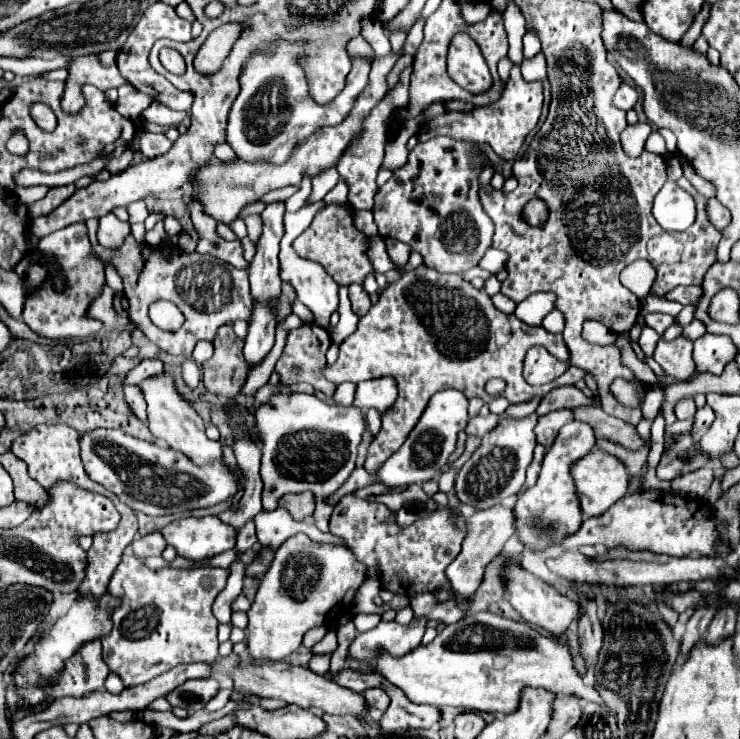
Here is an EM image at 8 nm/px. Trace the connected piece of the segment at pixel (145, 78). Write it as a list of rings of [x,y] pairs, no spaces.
[[[157,1],[153,5],[147,7],[147,11],[143,13],[141,21],[137,23],[137,27],[131,31],[131,35],[127,37],[125,45],[121,47],[119,55],[117,55],[117,67],[121,71],[121,75],[141,93],[149,95],[153,101],[159,101],[171,109],[177,109],[177,111],[189,111],[191,103],[193,103],[193,93],[189,91],[179,91],[175,89],[173,85],[168,82],[165,77],[155,73],[155,69],[149,65],[149,51],[153,47],[153,43],[161,37],[167,37],[167,39],[173,39],[173,41],[191,41],[191,23],[183,21],[173,7]]]

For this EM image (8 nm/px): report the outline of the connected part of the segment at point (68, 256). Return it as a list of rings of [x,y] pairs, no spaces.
[[[75,223],[75,225],[69,225],[61,231],[55,231],[51,235],[43,237],[39,241],[39,249],[49,253],[59,263],[61,271],[67,277],[69,289],[65,293],[57,293],[51,287],[51,279],[47,279],[45,285],[41,287],[41,291],[33,293],[33,297],[29,297],[25,301],[23,321],[37,335],[47,337],[47,339],[87,339],[87,337],[93,337],[95,333],[99,333],[103,329],[103,323],[87,319],[85,313],[87,313],[89,303],[101,293],[101,289],[105,285],[105,273],[103,273],[103,263],[91,255],[91,245],[87,239],[85,223]]]

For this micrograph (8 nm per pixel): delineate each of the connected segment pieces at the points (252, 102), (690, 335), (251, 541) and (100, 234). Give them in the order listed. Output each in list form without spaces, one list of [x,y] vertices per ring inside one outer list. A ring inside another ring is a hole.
[[[277,39],[273,41],[269,47],[265,47],[265,51],[253,51],[253,55],[243,63],[243,69],[241,69],[241,75],[239,75],[239,83],[241,83],[241,91],[229,111],[229,123],[227,123],[227,143],[231,145],[231,149],[247,159],[247,161],[253,161],[253,159],[267,159],[271,163],[285,163],[295,147],[297,141],[309,137],[311,133],[315,133],[319,127],[323,125],[335,125],[335,123],[341,123],[347,113],[351,111],[353,107],[353,101],[355,97],[365,89],[367,85],[367,77],[369,77],[369,69],[371,69],[371,63],[369,59],[351,59],[353,67],[351,67],[351,73],[347,77],[347,85],[345,89],[333,99],[329,101],[327,105],[319,105],[319,103],[313,103],[313,99],[309,99],[309,83],[305,79],[305,69],[301,67],[301,59],[305,57],[305,43],[287,43],[283,39]]]
[[[693,319],[693,321],[683,329],[683,335],[685,335],[687,339],[691,339],[691,341],[699,339],[703,333],[705,333],[705,325],[703,325],[703,323],[699,323],[697,319]]]
[[[252,520],[238,532],[235,549],[238,552],[238,554],[241,554],[247,551],[248,549],[254,548],[257,542],[258,541],[255,531],[255,524]]]
[[[113,213],[105,215],[99,219],[99,229],[97,229],[97,239],[103,247],[111,247],[117,249],[121,247],[121,243],[125,243],[127,235],[129,235],[129,223],[119,221]]]

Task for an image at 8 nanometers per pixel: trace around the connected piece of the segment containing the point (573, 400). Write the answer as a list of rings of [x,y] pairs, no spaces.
[[[559,387],[559,389],[553,389],[551,393],[547,393],[543,397],[543,401],[539,403],[537,407],[537,415],[545,415],[549,411],[555,411],[555,409],[573,409],[573,407],[595,407],[595,405],[601,405],[597,399],[593,397],[587,397],[583,395],[579,389],[575,387]]]

